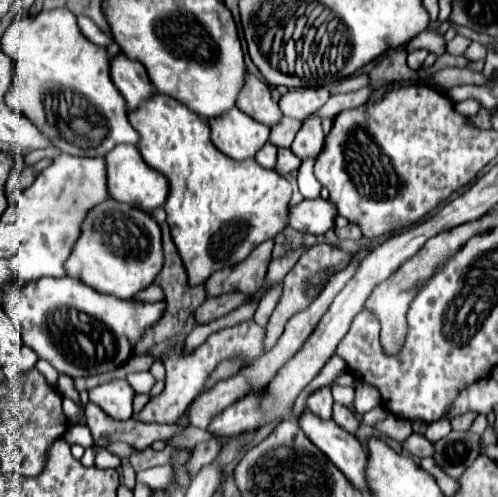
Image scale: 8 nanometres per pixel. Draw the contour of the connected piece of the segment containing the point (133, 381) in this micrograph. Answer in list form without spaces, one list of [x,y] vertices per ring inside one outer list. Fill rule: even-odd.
[[[142,371],[142,373],[128,373],[126,381],[134,387],[136,393],[146,393],[152,389],[154,385],[154,377],[150,375],[150,371]]]

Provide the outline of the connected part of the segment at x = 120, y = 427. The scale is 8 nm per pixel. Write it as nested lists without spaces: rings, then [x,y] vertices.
[[[86,403],[86,415],[88,415],[88,427],[92,431],[92,437],[96,445],[106,447],[114,441],[126,441],[134,445],[136,449],[146,449],[154,441],[168,443],[174,435],[184,431],[180,425],[150,425],[150,423],[138,423],[138,421],[114,421],[108,417],[96,403]]]

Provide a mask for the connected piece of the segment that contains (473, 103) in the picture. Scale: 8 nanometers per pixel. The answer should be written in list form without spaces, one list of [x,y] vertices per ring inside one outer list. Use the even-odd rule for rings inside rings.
[[[466,99],[462,103],[456,103],[456,107],[458,107],[458,113],[462,113],[466,117],[476,117],[482,109],[482,105],[476,99]]]

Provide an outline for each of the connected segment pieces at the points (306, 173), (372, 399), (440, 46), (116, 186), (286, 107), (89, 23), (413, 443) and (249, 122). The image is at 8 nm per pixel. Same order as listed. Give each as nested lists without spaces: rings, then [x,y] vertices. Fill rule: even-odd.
[[[314,159],[302,161],[302,165],[298,169],[298,187],[300,187],[300,193],[304,199],[316,199],[320,195],[322,185],[314,177]]]
[[[358,381],[356,383],[356,397],[354,397],[354,409],[358,413],[366,413],[378,405],[382,405],[382,399],[380,399],[380,393],[376,387],[364,383],[364,381]]]
[[[426,29],[418,37],[414,37],[407,44],[406,49],[410,53],[413,50],[420,49],[420,47],[424,47],[428,51],[436,51],[440,55],[440,53],[444,53],[444,39],[442,39],[442,35],[436,35],[434,29]]]
[[[116,145],[104,159],[106,159],[106,173],[108,173],[108,189],[110,189],[112,199],[116,199],[120,203],[128,203],[128,205],[142,209],[146,213],[152,213],[154,209],[158,209],[166,203],[166,199],[168,199],[168,179],[162,173],[158,173],[152,167],[146,165],[138,147]]]
[[[302,87],[290,89],[280,97],[280,109],[286,117],[304,119],[306,115],[318,111],[326,103],[328,91],[324,87]]]
[[[80,15],[80,17],[78,17],[78,25],[80,25],[80,31],[84,33],[84,37],[88,37],[90,41],[94,41],[94,45],[106,47],[106,45],[110,43],[110,37],[108,37],[108,35],[104,35],[104,33],[96,27],[96,23],[94,23],[92,19],[88,19],[88,17]]]
[[[418,433],[410,435],[402,443],[402,449],[406,449],[414,457],[430,457],[432,455],[432,443],[424,435],[418,435]]]
[[[236,107],[226,117],[208,121],[212,129],[212,143],[230,159],[252,159],[268,141],[270,129],[258,125],[252,117],[246,117]]]

